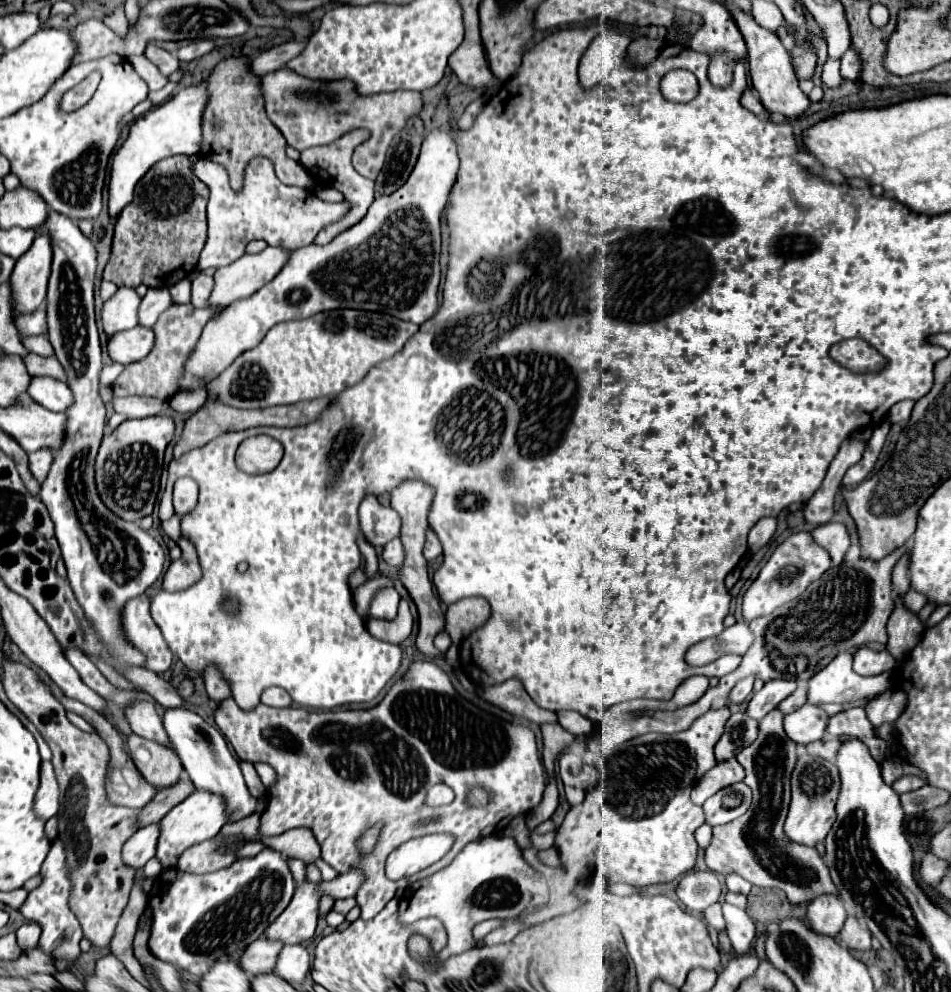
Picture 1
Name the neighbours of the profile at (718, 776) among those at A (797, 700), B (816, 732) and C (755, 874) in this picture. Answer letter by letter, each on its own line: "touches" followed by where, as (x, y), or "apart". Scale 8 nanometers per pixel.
A: apart
B: apart
C: touches (741, 767)

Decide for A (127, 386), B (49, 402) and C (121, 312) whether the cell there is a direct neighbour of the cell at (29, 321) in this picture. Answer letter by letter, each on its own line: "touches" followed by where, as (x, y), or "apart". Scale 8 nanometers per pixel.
A: apart
B: apart
C: apart

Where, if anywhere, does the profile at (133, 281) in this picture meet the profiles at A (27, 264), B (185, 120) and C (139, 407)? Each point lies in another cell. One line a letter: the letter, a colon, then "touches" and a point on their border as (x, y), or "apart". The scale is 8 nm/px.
A: apart
B: touches (145, 174)
C: apart

